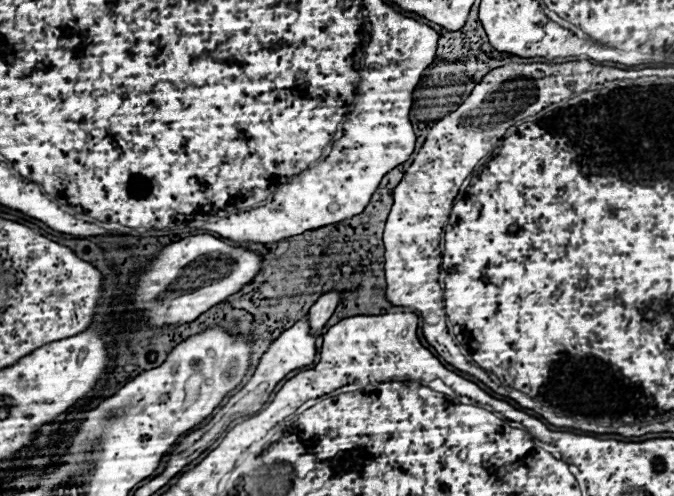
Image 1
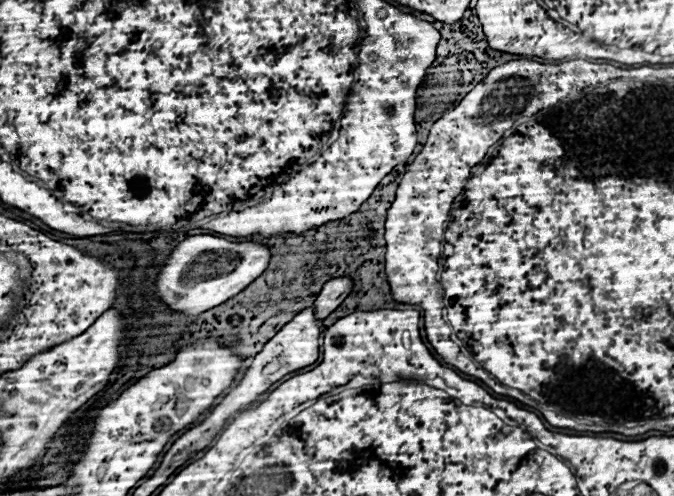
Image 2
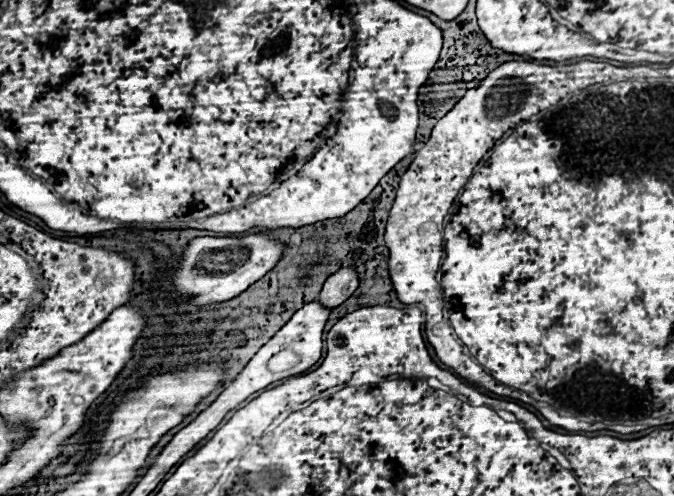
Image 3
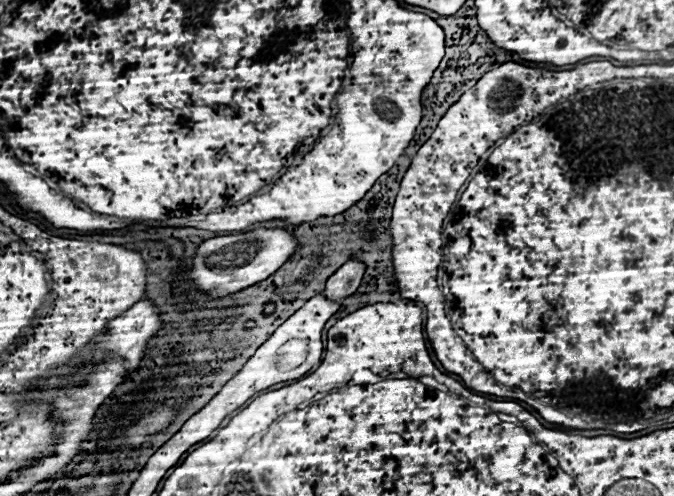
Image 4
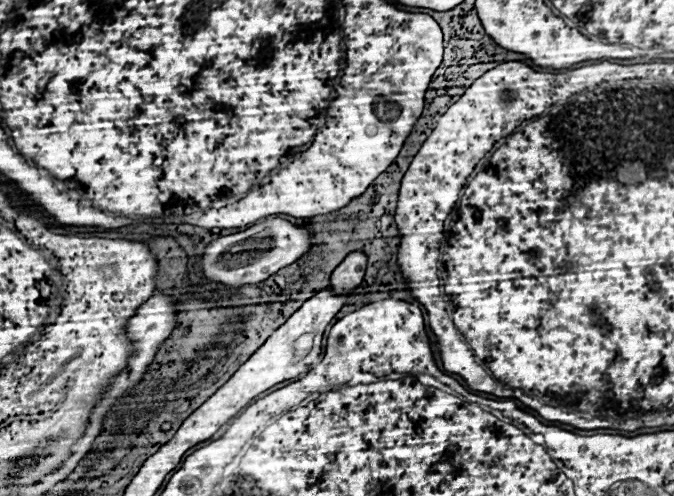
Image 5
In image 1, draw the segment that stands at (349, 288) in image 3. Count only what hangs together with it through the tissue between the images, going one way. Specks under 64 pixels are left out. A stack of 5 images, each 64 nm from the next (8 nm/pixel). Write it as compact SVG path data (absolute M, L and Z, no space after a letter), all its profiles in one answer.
M332 288L332 290L324 292L324 294L314 302L314 306L312 306L310 312L308 312L308 318L310 318L310 324L312 324L312 332L314 332L314 334L320 334L320 330L324 328L324 324L328 322L328 318L334 314L340 298L342 298L342 290Z

